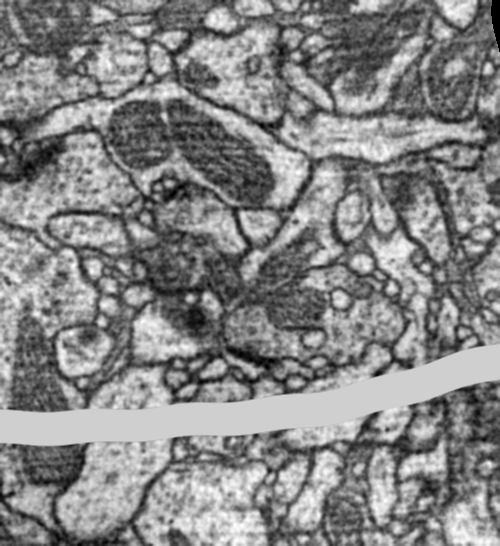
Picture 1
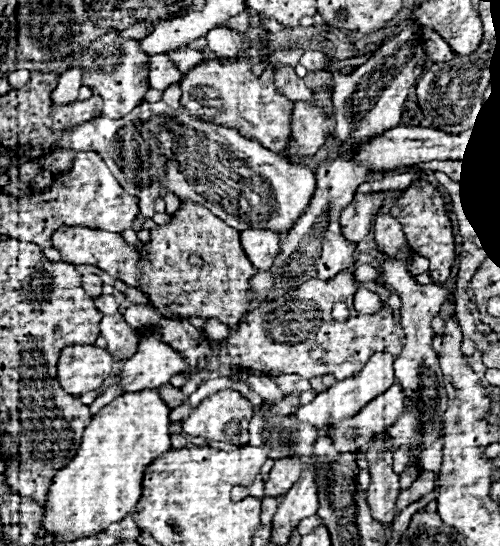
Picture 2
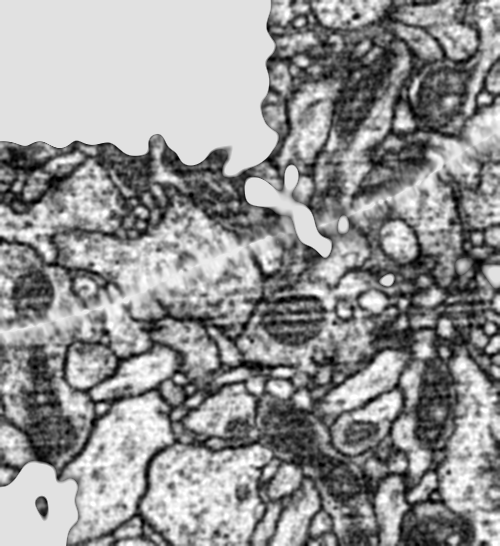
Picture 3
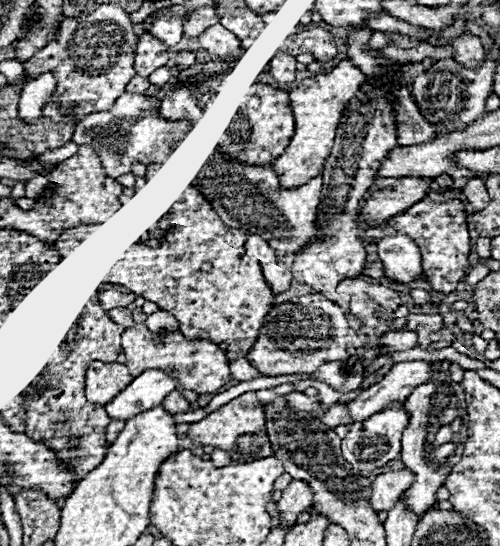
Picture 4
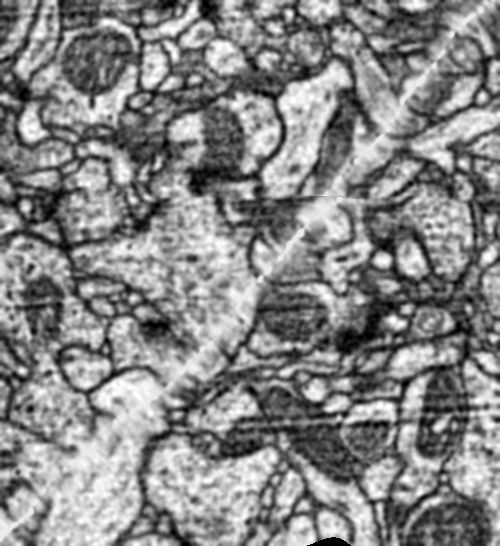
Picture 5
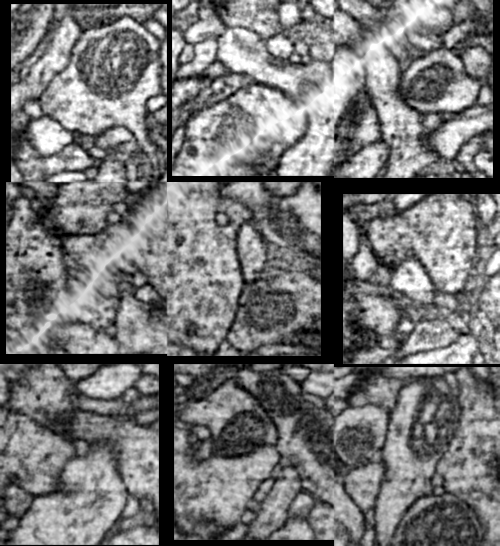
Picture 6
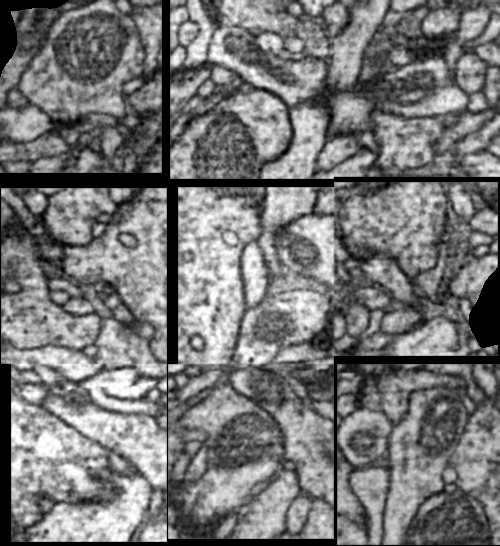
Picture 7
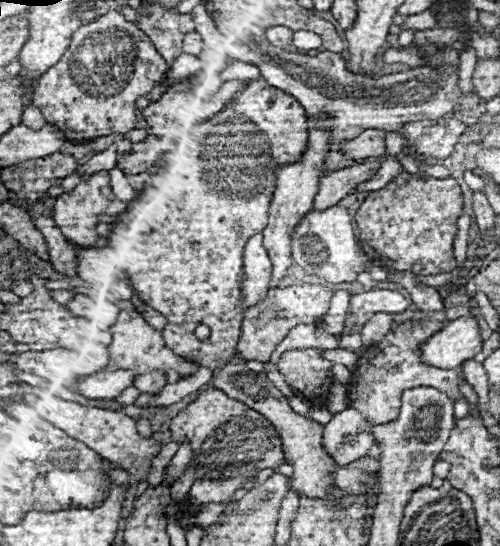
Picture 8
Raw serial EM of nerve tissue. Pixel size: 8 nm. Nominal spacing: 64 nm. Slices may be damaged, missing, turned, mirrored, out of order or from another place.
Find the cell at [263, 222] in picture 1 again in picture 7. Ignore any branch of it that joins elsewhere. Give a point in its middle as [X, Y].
[256, 276]

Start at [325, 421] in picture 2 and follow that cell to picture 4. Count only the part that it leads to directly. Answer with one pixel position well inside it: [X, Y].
[404, 377]

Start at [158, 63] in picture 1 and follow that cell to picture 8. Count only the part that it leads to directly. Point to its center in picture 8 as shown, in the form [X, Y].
[166, 27]

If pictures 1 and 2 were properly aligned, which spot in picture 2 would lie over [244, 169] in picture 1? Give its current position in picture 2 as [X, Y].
[246, 187]

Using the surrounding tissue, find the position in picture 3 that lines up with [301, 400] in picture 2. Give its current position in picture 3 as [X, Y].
[307, 398]

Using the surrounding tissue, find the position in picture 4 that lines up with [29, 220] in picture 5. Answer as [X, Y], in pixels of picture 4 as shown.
[19, 211]

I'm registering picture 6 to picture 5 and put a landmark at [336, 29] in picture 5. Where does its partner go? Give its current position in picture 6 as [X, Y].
[337, 24]

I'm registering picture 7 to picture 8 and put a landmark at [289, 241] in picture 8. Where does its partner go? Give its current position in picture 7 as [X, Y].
[284, 252]

